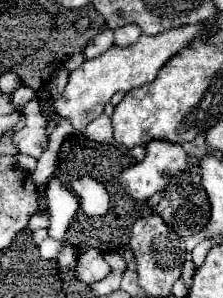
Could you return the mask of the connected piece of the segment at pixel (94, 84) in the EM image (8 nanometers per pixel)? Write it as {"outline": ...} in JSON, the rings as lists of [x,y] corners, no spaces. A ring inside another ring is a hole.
{"outline":[[[206,23],[186,25],[186,27],[180,27],[180,29],[170,29],[170,31],[160,33],[158,37],[140,35],[138,41],[132,43],[130,47],[110,47],[100,57],[86,59],[78,69],[74,69],[70,73],[66,89],[58,97],[50,97],[52,111],[58,117],[68,119],[72,123],[72,127],[74,127],[74,133],[82,135],[86,125],[100,115],[100,111],[112,99],[114,93],[118,93],[118,91],[128,93],[130,89],[136,89],[136,87],[142,87],[142,85],[150,83],[150,81],[154,81],[156,73],[160,71],[160,67],[170,57],[174,57],[182,47],[190,45],[196,35],[202,35],[202,27],[204,25]]]}

